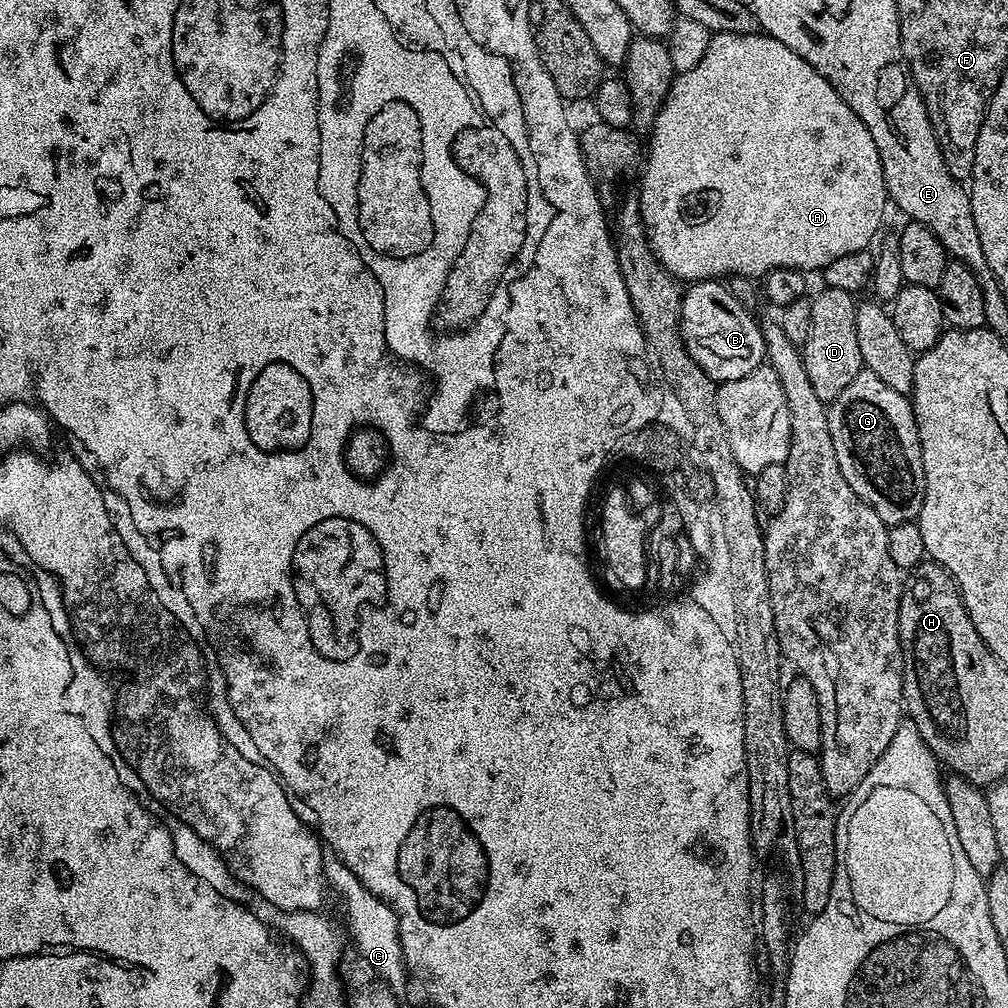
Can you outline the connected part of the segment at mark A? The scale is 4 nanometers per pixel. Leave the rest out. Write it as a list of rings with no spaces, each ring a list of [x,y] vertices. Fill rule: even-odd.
[[[759,31],[750,34],[715,33],[698,66],[694,66],[694,70],[679,73],[673,79],[672,88],[664,105],[658,110],[648,138],[648,165],[644,168],[638,191],[640,217],[652,252],[660,260],[661,266],[681,282],[720,280],[731,276],[763,278],[775,268],[797,268],[805,274],[811,274],[815,268],[816,271],[822,270],[830,266],[834,258],[842,258],[842,254],[865,251],[880,228],[884,207],[890,204],[882,174],[882,158],[862,118],[858,118],[858,114],[846,106],[838,90],[834,90],[834,86],[830,86],[830,82],[826,82],[826,78],[822,78],[822,74],[818,74],[810,62],[794,54],[790,46],[782,46],[782,42],[773,36]]]

